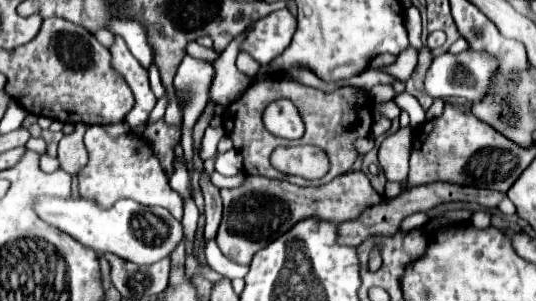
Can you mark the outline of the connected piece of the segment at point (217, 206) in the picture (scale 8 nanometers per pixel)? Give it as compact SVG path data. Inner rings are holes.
M205 169L201 171L199 185L201 185L203 197L205 197L205 237L213 239L223 217L221 195L219 195L219 189L209 181L209 175L205 173Z

